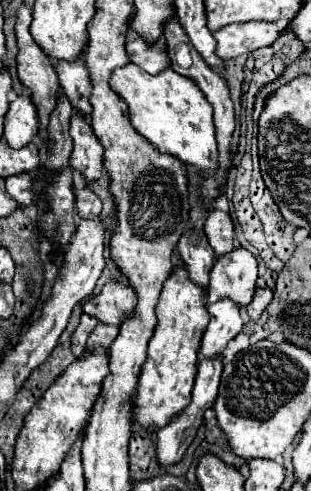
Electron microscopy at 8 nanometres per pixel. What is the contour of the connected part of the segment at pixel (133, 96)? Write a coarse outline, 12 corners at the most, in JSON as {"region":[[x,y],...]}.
{"region":[[158,43],[112,71],[130,123],[186,165],[218,165],[210,103]]}

